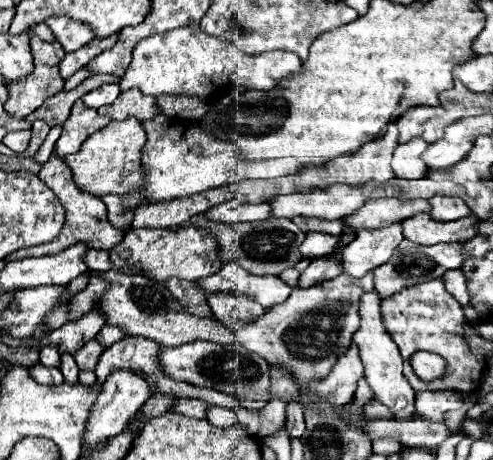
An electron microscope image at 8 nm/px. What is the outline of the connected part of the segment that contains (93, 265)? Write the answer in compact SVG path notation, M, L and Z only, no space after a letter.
M90 248L90 250L84 254L82 260L86 262L88 270L102 272L102 270L110 270L110 268L112 268L112 266L110 266L110 256L108 256L108 252L104 252L104 250L94 250L94 248Z

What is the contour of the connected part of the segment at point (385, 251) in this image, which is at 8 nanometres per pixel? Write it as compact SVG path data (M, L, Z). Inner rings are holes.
M400 224L382 230L356 232L356 238L342 248L342 272L352 278L362 278L366 272L386 264L394 252L394 246L398 246L402 238Z

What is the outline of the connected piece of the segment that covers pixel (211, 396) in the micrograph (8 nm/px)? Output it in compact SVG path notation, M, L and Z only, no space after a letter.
M124 336L122 340L118 340L116 344L108 346L106 352L100 356L98 364L96 364L96 382L104 382L114 370L132 370L136 374L144 374L142 378L146 378L146 382L152 386L152 392L154 394L164 394L164 396L170 396L170 398L198 398L198 400L204 400L206 404L214 404L214 406L224 406L224 408L234 408L238 406L238 400L236 396L213 390L211 388L198 388L198 386L186 386L186 382L174 382L166 376L162 376L162 370L158 366L158 360L156 360L156 354L158 354L158 344L156 342L150 342L150 338L140 338L140 336Z

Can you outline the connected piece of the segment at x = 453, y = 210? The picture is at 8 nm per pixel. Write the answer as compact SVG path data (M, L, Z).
M434 196L428 200L430 204L430 218L434 220L458 220L470 216L470 208L462 202L462 198L450 196Z

